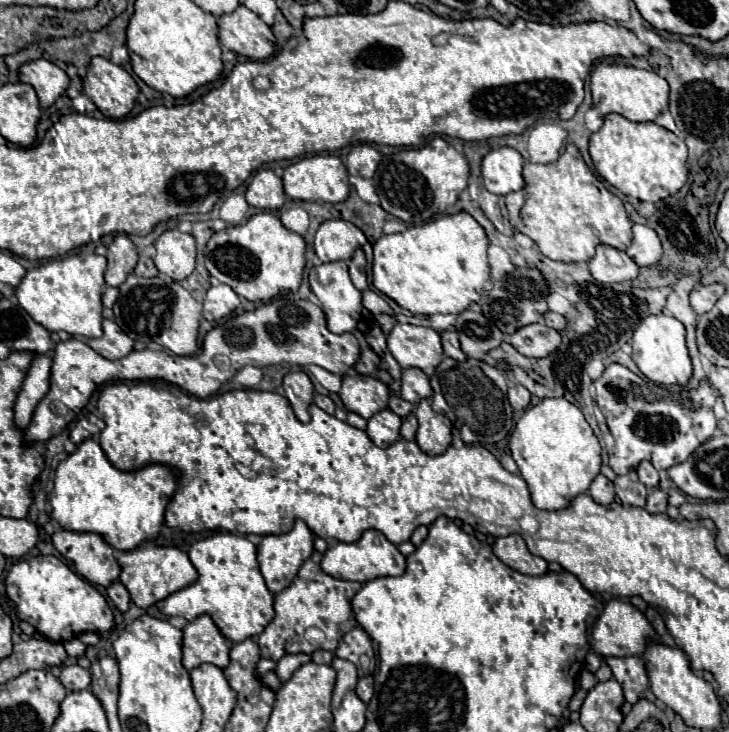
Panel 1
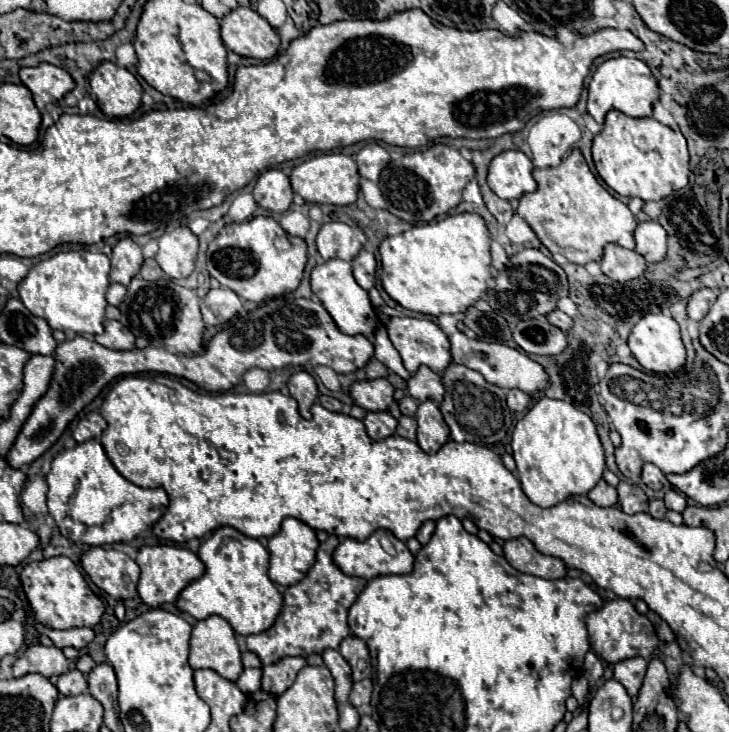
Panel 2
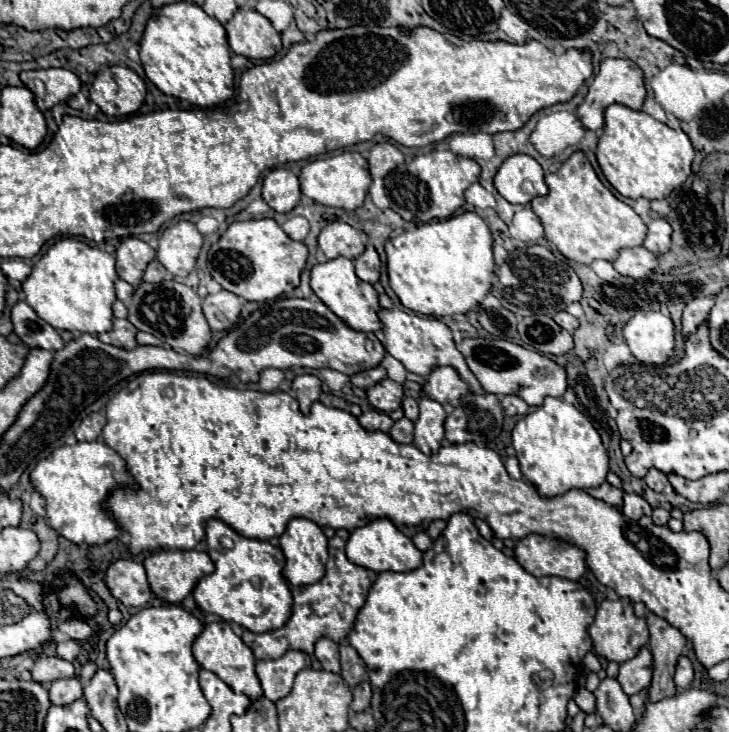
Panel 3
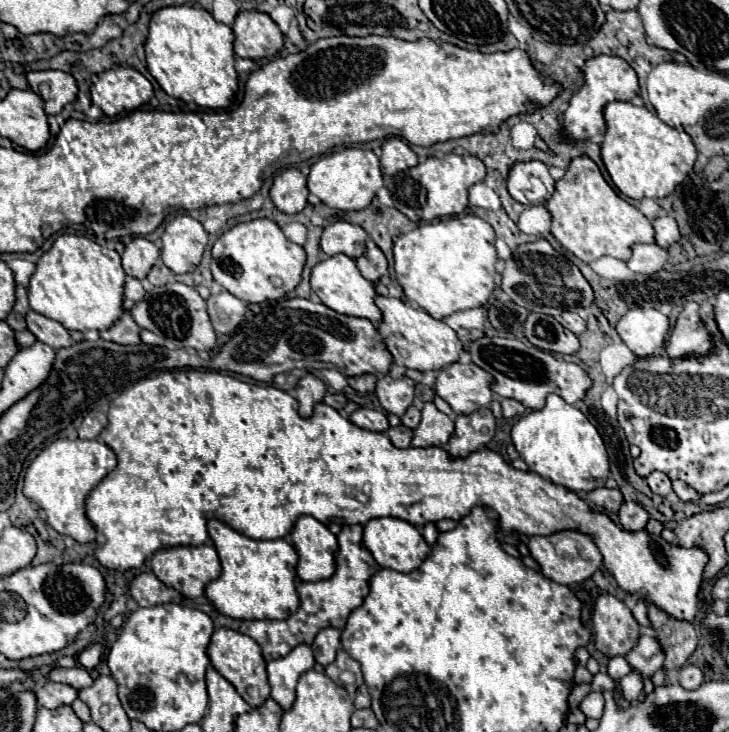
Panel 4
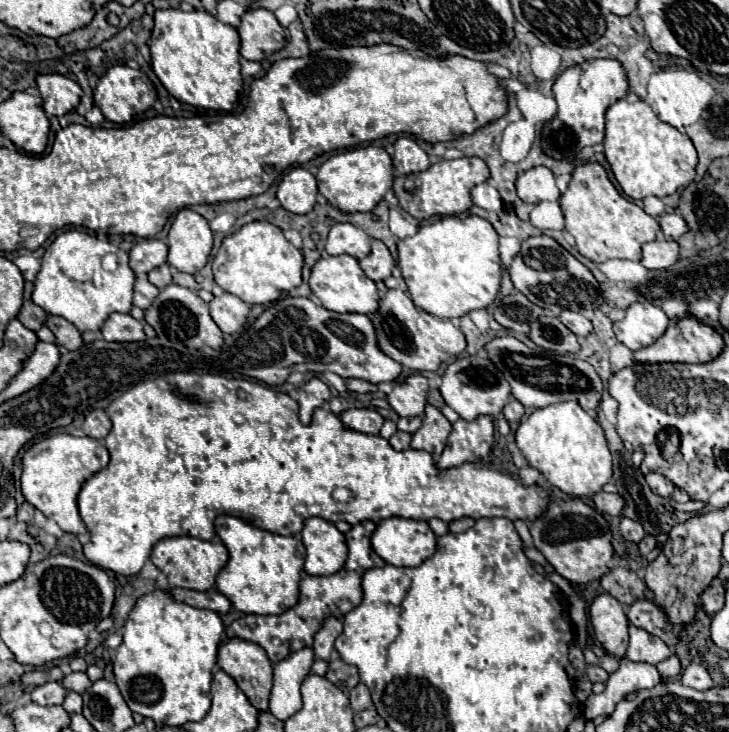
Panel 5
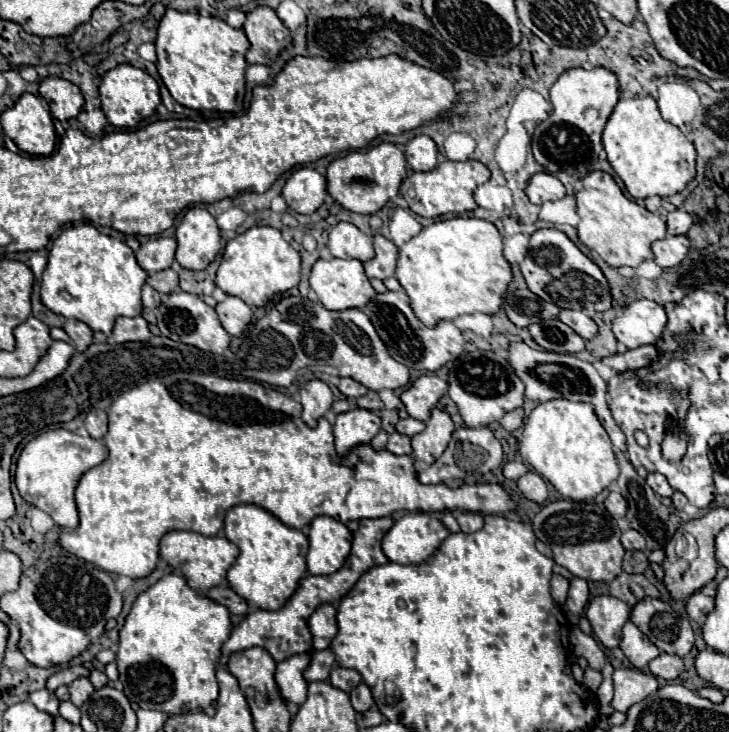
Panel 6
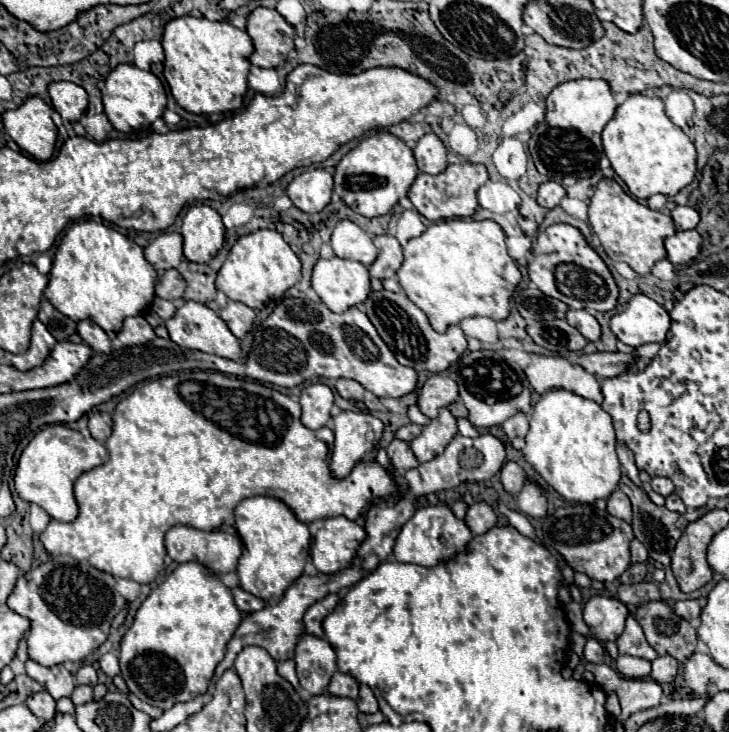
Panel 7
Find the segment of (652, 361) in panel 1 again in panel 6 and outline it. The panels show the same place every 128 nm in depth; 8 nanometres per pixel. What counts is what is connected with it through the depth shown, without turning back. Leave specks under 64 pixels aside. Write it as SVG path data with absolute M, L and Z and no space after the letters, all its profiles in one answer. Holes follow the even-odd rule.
M642 298L626 306L624 314L612 322L612 332L626 348L638 348L660 340L666 322L668 318L664 308L652 300Z

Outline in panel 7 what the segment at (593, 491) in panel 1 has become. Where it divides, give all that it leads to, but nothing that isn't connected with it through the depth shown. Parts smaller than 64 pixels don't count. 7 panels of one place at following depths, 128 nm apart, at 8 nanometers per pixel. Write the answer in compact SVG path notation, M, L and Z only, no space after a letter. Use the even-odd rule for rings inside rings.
M614 490L608 498L608 512L620 520L630 522L632 520L632 510L630 510L630 500L622 490Z

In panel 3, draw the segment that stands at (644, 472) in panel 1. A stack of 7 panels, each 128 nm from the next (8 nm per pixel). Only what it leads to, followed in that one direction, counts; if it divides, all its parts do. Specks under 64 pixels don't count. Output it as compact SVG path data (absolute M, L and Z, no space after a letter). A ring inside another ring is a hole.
M650 468L648 474L644 476L644 482L646 482L654 492L662 492L664 486L666 486L666 482L668 482L668 478L666 478L664 472L660 472L660 470L656 470L656 468Z

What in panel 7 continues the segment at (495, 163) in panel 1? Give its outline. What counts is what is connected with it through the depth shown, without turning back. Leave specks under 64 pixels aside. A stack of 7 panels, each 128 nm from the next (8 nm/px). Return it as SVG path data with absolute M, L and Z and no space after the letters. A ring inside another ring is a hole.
M544 182L540 184L538 188L538 196L536 196L536 202L544 208L556 208L560 204L560 200L566 196L566 190L558 184L558 182Z

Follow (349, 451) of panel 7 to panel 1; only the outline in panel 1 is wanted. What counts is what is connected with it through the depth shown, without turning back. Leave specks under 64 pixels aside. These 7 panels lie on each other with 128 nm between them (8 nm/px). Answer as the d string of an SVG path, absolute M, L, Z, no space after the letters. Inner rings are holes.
M386 408L368 420L366 432L376 446L388 448L396 440L400 440L400 416Z

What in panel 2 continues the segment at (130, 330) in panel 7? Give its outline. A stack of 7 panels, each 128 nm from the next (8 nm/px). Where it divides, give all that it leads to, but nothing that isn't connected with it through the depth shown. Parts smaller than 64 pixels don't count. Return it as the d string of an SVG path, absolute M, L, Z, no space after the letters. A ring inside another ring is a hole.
M106 320L104 334L96 336L94 340L112 350L132 350L134 348L134 334L116 320Z

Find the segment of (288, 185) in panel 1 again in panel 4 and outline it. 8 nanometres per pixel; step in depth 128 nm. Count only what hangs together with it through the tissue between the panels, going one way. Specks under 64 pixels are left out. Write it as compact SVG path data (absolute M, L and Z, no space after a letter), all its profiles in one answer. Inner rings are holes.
M344 148L340 152L322 156L318 162L312 164L308 174L310 194L318 196L326 206L346 212L366 208L380 186L382 186L382 174L380 174L378 156L374 156L374 152L370 150L360 150L360 148Z

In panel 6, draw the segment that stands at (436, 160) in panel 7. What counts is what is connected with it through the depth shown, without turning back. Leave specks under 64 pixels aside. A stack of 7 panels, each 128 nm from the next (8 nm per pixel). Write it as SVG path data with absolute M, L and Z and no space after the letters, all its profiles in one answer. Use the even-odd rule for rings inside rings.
M414 136L410 142L406 142L406 166L412 172L426 172L436 166L436 144L428 136Z

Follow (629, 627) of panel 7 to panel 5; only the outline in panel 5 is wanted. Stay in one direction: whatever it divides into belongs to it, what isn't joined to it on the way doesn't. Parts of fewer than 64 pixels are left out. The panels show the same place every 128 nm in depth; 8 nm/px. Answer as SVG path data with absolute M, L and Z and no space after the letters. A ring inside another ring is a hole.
M630 626L630 646L626 652L626 658L632 662L648 662L658 664L672 656L670 646L664 644L658 636L652 636L640 628Z

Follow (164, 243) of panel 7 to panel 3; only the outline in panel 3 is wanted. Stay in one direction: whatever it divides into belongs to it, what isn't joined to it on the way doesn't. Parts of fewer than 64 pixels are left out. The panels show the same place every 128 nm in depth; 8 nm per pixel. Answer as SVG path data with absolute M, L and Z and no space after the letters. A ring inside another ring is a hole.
M130 236L122 240L122 244L116 250L116 272L128 284L138 286L148 262L154 260L154 256L156 252L146 242Z

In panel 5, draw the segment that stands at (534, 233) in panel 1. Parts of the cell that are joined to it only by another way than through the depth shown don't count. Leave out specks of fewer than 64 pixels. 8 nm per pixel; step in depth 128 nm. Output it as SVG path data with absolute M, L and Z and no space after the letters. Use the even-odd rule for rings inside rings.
M586 162L574 168L568 190L560 196L560 208L566 232L574 236L578 252L592 262L606 262L610 258L640 260L642 244L656 240L660 234L658 220L626 200L608 180L606 170L596 162Z

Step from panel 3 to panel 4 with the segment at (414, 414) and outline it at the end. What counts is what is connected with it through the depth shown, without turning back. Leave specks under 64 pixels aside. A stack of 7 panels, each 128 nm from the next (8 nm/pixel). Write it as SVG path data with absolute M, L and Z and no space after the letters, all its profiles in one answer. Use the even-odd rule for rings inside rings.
M410 406L410 408L406 410L406 414L402 416L402 424L414 430L414 428L420 424L420 410L418 410L416 406Z

